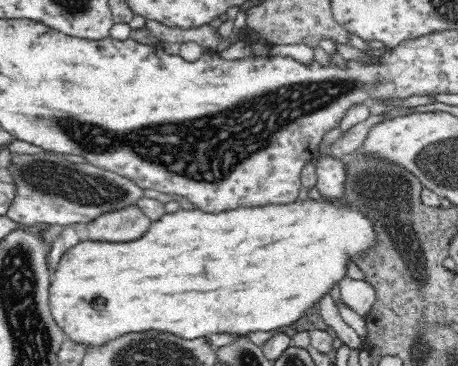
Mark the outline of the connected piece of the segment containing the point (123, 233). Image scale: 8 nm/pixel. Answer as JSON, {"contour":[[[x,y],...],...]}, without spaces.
{"contour":[[[137,207],[115,211],[88,225],[90,239],[93,242],[122,243],[133,242],[144,236],[152,222]]]}

